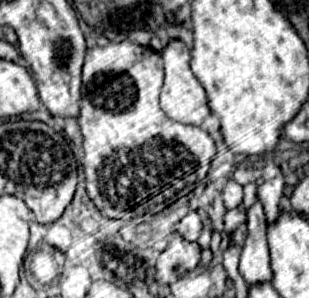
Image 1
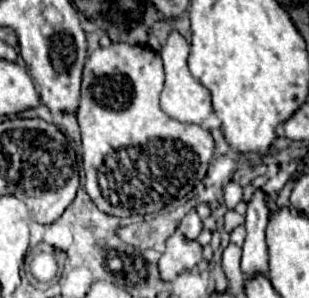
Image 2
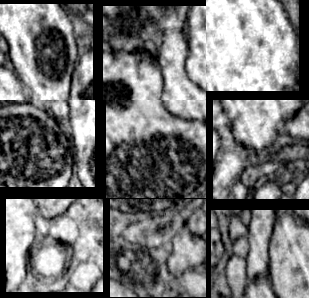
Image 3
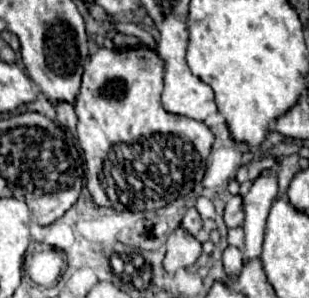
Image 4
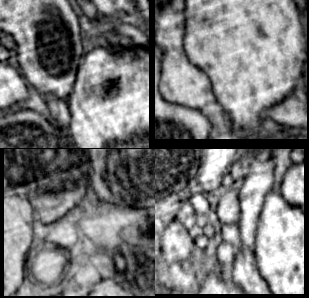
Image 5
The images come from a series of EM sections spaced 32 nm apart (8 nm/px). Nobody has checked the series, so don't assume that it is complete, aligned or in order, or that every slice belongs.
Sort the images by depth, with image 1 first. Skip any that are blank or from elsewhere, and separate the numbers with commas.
1, 2, 3, 4, 5

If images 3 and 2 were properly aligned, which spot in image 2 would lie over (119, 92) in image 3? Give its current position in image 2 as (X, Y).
(120, 86)

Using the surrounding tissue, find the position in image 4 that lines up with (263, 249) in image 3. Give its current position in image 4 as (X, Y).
(259, 239)

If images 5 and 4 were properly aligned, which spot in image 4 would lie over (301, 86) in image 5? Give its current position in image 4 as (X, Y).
(304, 97)

